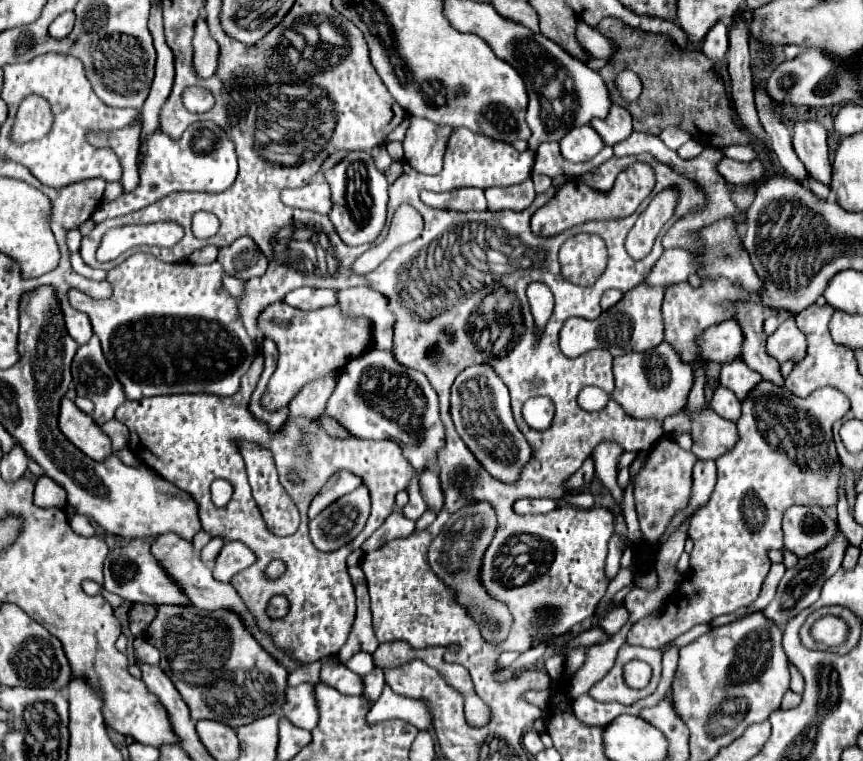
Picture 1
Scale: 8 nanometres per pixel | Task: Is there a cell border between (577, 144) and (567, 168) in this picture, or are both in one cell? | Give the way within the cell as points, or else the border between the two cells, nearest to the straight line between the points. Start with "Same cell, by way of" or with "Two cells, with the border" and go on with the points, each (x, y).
Two cells, with the border (559, 142), (561, 155), (567, 161), (573, 163), (590, 161), (605, 146)

